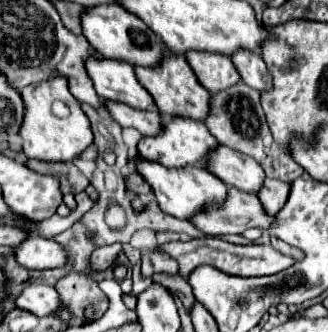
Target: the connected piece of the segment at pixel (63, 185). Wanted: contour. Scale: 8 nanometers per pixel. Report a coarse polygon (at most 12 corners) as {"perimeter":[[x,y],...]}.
{"perimeter":[[28,159],[26,167],[52,175],[60,191],[76,195],[90,185],[74,163]]}

